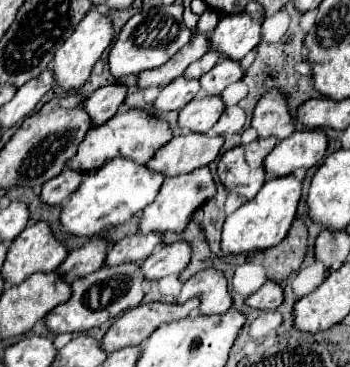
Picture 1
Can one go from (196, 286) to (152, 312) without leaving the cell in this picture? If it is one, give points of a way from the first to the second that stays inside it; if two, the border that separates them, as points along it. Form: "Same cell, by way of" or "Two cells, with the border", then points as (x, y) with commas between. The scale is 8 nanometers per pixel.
Two cells, with the border (174, 302), (175, 305), (180, 305), (185, 304), (187, 301), (189, 301), (189, 299), (198, 298), (199, 308), (196, 310), (195, 313)

